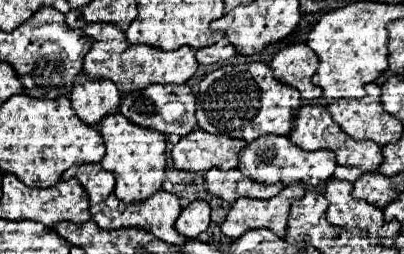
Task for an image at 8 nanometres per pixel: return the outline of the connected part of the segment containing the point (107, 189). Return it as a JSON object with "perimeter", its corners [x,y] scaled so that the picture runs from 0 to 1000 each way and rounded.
{"perimeter":[[[250,646],[181,654],[156,685],[156,701],[176,701],[176,693],[186,693],[200,717],[200,732],[215,748],[223,807],[255,795],[280,756],[280,732],[285,732],[280,685],[255,669]]]}

